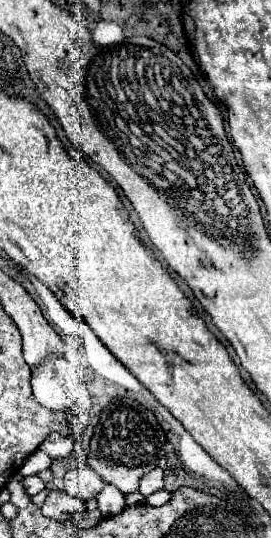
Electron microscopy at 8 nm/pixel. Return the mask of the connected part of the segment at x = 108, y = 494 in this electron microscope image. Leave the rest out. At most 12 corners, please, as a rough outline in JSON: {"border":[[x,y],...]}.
{"border":[[110,484],[96,496],[104,518],[122,512],[124,494]]}

